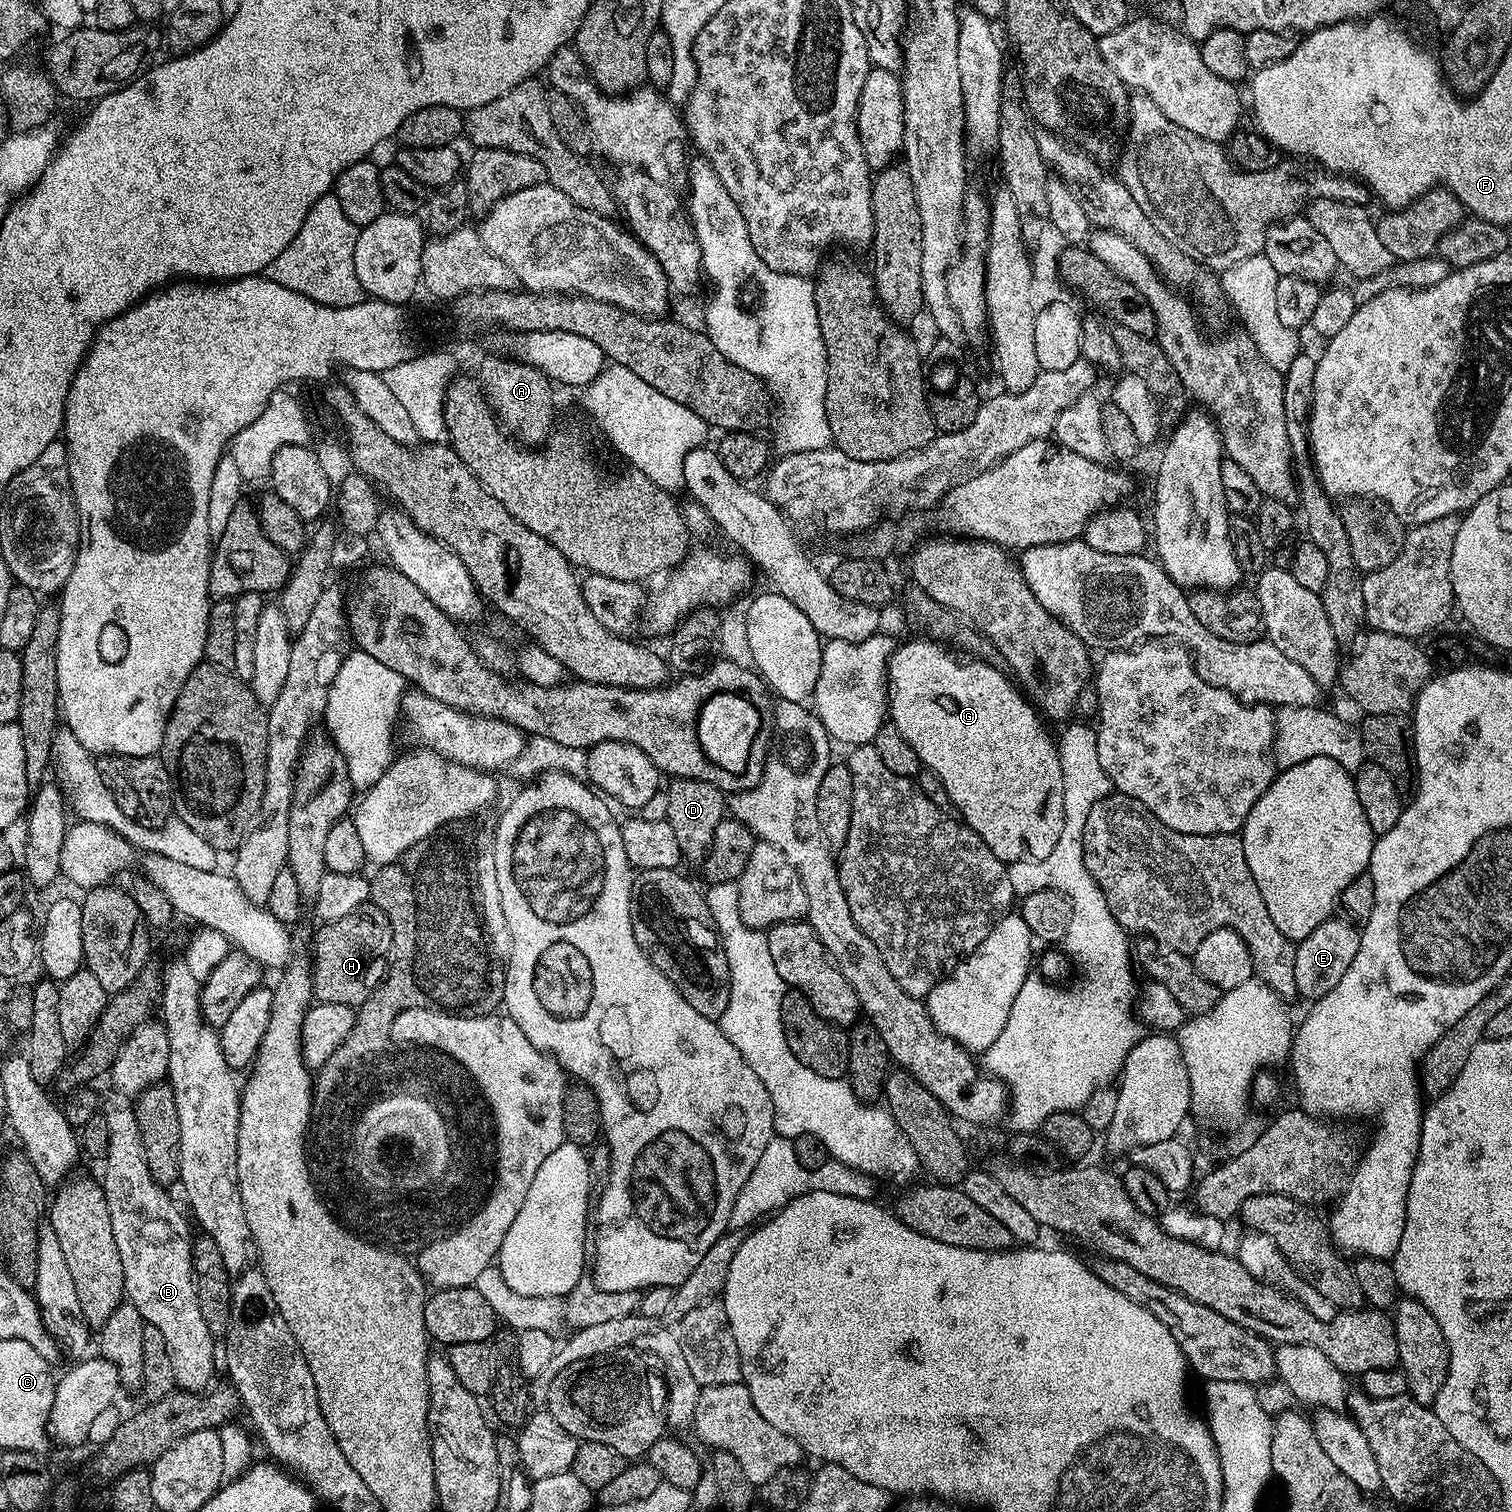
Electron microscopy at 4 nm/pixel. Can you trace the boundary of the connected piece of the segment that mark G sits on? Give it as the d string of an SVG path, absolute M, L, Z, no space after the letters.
M911 639L897 647L888 663L888 683L891 686L891 724L896 727L898 734L902 734L902 738L906 738L906 742L910 742L914 754L918 754L921 765L939 778L942 786L945 787L951 807L956 807L961 812L959 815L962 817L963 823L973 828L978 834L978 838L982 838L982 842L986 842L986 846L990 846L990 850L994 850L994 854L999 860L1011 862L1013 860L1046 858L1046 854L1050 854L1050 850L1054 850L1054 846L1058 846L1058 838L1062 834L1065 818L1063 805L1065 780L1062 778L1060 753L1054 747L1053 737L1051 740L1047 730L1044 729L1045 721L1038 715L1037 709L1030 703L1027 695L1003 671L1000 673L996 664L986 664L983 660L961 658L955 651L949 650L945 645L937 644L935 640Z

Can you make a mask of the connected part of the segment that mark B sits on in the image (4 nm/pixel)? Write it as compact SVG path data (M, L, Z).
M119 1094L112 1096L102 1106L110 1143L102 1161L100 1185L122 1261L124 1294L127 1303L142 1314L145 1325L161 1332L174 1365L177 1389L201 1393L213 1383L216 1364L218 1368L218 1344L212 1341L213 1329L206 1326L206 1318L198 1310L192 1233L167 1191L150 1174L133 1105Z

